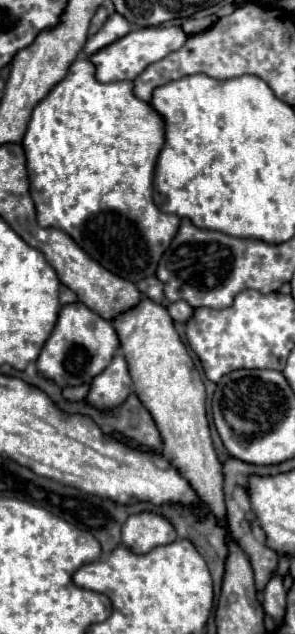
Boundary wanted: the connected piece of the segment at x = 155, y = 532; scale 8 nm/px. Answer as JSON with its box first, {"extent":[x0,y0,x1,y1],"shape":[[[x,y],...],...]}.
{"extent":[121,511,177,553],"shape":[[[153,511],[129,515],[121,533],[123,543],[133,553],[147,553],[157,545],[165,545],[177,539],[177,531],[171,525],[171,521]]]}

